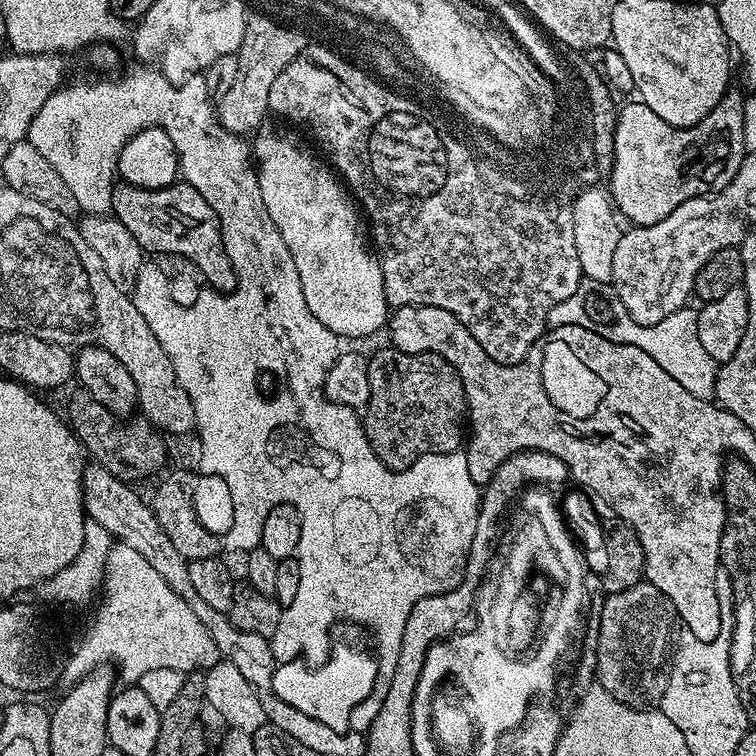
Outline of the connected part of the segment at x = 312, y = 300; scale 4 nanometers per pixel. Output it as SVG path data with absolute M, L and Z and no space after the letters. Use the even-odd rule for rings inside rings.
M263 132L255 137L256 144L254 140L254 167L258 186L262 202L266 202L266 214L274 218L274 226L278 226L282 242L286 242L294 258L294 266L298 266L298 278L306 306L318 322L346 340L364 338L379 329L381 331L387 325L390 309L386 302L380 262L366 239L366 224L357 201L350 195L339 175L315 151L307 152L276 132Z

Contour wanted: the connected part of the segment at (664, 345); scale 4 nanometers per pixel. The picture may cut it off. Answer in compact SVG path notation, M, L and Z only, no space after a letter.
M685 306L657 325L630 327L625 329L621 336L632 340L630 346L638 346L638 350L650 354L650 358L654 358L654 362L658 362L658 366L662 366L662 370L666 370L670 378L675 378L680 385L686 386L686 390L690 390L694 398L712 400L716 395L718 361L706 354L702 341L698 339L696 314L695 307Z

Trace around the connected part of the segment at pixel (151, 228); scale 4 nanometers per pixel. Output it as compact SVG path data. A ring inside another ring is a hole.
M120 182L112 190L112 211L137 239L145 253L165 252L168 256L185 256L204 275L204 284L224 294L233 287L232 263L220 241L220 222L214 210L188 184L175 182L162 189L142 189Z

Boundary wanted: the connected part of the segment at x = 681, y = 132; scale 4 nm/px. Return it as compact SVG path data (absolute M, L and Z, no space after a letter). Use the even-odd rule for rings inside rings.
M735 90L725 92L724 96L718 102L718 106L714 106L714 110L710 110L710 114L706 114L706 118L702 118L702 122L698 122L689 128L675 128L674 126L670 126L670 122L662 122L662 118L658 118L658 114L654 114L654 110L650 110L650 106L639 102L628 104L625 108L624 106L621 107L617 114L617 124L614 130L613 166L610 173L610 180L612 180L612 186L610 185L610 197L615 211L619 213L624 220L625 218L628 219L629 221L627 223L629 225L640 225L642 227L653 226L656 222L661 222L668 214L672 214L674 210L677 210L678 206L681 206L681 204L688 199L698 198L699 196L710 197L713 193L720 192L727 186L738 172L738 168L742 166L746 155L746 149L744 147L745 99L745 93L735 92Z

